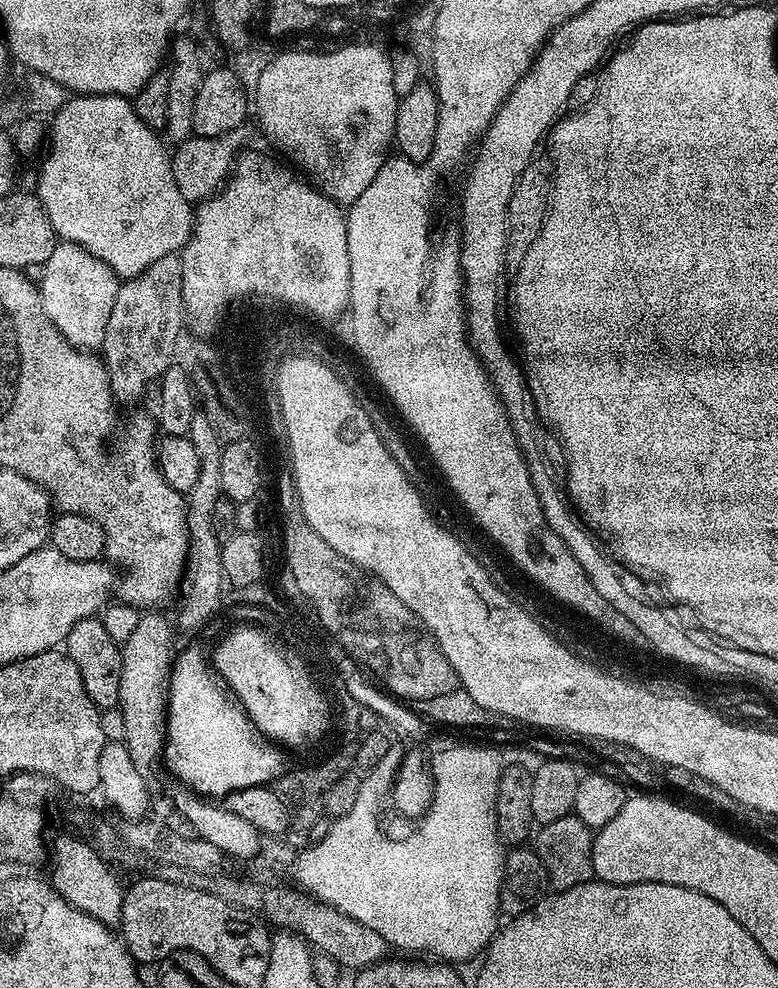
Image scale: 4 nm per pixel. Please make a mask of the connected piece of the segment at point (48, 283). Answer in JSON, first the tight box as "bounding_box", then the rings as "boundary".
{"bounding_box":[38,242,121,350],"boundary":[[[60,242],[41,272],[44,273],[40,280],[38,276],[40,301],[50,322],[73,346],[81,350],[103,349],[106,322],[110,322],[110,310],[114,310],[114,298],[121,286],[110,266],[82,246]]]}

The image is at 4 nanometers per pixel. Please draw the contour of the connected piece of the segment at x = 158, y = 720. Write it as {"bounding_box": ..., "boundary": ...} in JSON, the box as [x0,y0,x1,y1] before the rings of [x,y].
{"bounding_box":[118,610,174,774],"boundary":[[[160,610],[145,611],[134,630],[134,635],[126,638],[120,650],[122,690],[118,707],[122,710],[122,718],[126,722],[123,743],[133,758],[134,766],[143,774],[150,773],[151,768],[158,764],[164,751],[164,740],[168,737],[168,683],[172,677],[174,647],[172,648],[172,624],[162,613]]]}

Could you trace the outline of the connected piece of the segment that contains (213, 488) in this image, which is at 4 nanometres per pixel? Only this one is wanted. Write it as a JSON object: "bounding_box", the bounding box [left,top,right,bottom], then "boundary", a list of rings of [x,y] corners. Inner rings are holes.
{"bounding_box":[178,410,222,629],"boundary":[[[197,410],[194,420],[190,422],[188,436],[198,450],[198,479],[192,489],[186,493],[188,506],[188,565],[184,568],[184,578],[180,581],[178,604],[180,600],[180,624],[184,628],[199,629],[208,616],[208,611],[216,603],[219,591],[219,564],[216,557],[216,543],[221,537],[212,525],[212,515],[216,512],[216,503],[222,500],[222,466],[220,454],[222,441],[214,434],[214,426],[206,418],[203,410]],[[216,532],[216,533],[215,533]]]}

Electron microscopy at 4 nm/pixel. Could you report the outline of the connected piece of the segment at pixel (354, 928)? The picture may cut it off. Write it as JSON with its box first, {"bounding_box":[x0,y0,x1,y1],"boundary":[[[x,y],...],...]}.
{"bounding_box":[267,891,390,970],"boundary":[[[272,891],[272,915],[267,923],[272,926],[280,924],[276,926],[303,936],[313,949],[319,952],[320,948],[322,955],[329,956],[334,963],[341,964],[344,968],[352,968],[351,970],[379,964],[390,952],[390,945],[386,938],[382,938],[382,934],[378,934],[378,930],[362,926],[362,922],[342,914],[342,910],[317,907],[316,904],[311,904],[303,897],[290,894],[288,891]]]}

